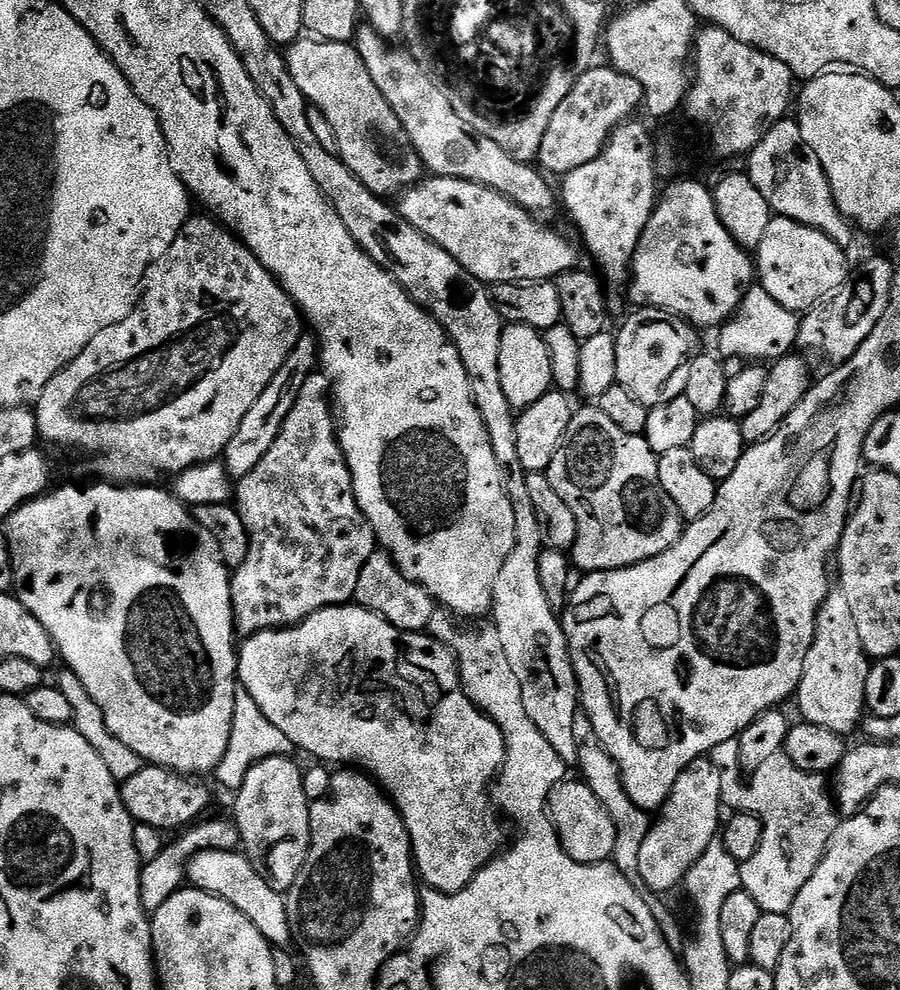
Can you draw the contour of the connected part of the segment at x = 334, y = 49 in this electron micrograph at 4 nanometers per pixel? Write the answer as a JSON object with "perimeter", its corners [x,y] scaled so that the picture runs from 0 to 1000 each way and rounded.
{"perimeter":[[[334,38],[328,40],[319,49],[318,60],[320,69],[327,75],[327,81],[331,83],[339,99],[363,118],[378,161],[384,164],[384,168],[389,168],[389,172],[393,172],[398,180],[402,180],[408,190],[419,198],[431,200],[434,199],[434,194],[444,196],[457,190],[459,186],[467,185],[472,177],[473,167],[458,148],[453,133],[444,122],[443,112],[437,109],[434,103],[422,94],[418,80],[411,75],[411,71],[404,66],[403,59],[390,43]]]}

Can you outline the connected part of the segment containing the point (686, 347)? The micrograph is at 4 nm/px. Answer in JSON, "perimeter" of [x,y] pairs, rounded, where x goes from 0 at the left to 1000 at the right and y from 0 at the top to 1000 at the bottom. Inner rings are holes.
{"perimeter":[[[711,309],[706,313],[708,315],[690,329],[689,335],[683,336],[687,354],[684,387],[700,394],[709,406],[722,413],[760,398],[767,370],[780,355],[779,336],[760,320],[741,311]]]}

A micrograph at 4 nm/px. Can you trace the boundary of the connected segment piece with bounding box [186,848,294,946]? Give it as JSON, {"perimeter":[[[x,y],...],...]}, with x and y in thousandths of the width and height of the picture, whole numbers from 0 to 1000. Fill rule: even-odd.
{"perimeter":[[[234,857],[233,859],[224,859],[220,863],[213,865],[213,870],[209,872],[208,892],[214,897],[222,897],[227,901],[232,901],[239,905],[247,906],[251,911],[256,911],[264,919],[269,919],[269,923],[273,923],[273,927],[278,927],[278,931],[282,931],[287,935],[289,942],[297,947],[299,954],[303,956],[323,955],[324,937],[327,941],[327,933],[320,930],[320,921],[322,925],[322,917],[316,914],[312,898],[306,897],[301,889],[288,876],[280,874],[281,866],[279,864],[270,865],[267,859],[242,859]]]}

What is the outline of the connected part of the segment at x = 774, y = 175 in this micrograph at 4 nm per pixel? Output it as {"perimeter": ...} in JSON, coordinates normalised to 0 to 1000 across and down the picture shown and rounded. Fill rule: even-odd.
{"perimeter":[[[883,120],[866,121],[849,135],[847,143],[830,159],[829,177],[847,192],[859,215],[917,234],[929,246],[942,248],[947,242],[948,227],[933,214],[922,192],[920,177],[916,175],[909,156],[893,142],[891,131]]]}

